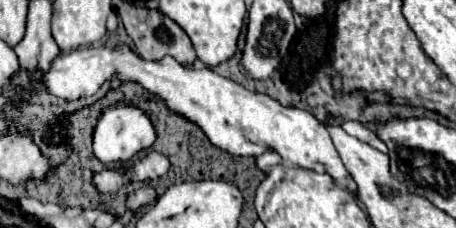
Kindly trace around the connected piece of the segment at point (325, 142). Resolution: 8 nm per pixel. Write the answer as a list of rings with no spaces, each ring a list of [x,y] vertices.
[[[116,46],[114,50],[82,48],[64,52],[58,60],[54,60],[52,68],[46,72],[46,76],[42,76],[42,82],[54,96],[78,100],[84,96],[94,96],[104,82],[115,76],[138,82],[152,94],[164,98],[172,112],[182,114],[184,118],[198,124],[216,148],[226,150],[234,156],[260,156],[264,152],[276,152],[288,164],[326,172],[328,176],[332,176],[334,184],[358,198],[358,186],[354,178],[342,164],[328,136],[328,130],[320,120],[316,120],[316,116],[300,108],[282,106],[268,94],[250,92],[244,86],[222,78],[210,68],[186,68],[170,56],[158,62],[148,62],[138,54],[130,52],[126,46]]]

